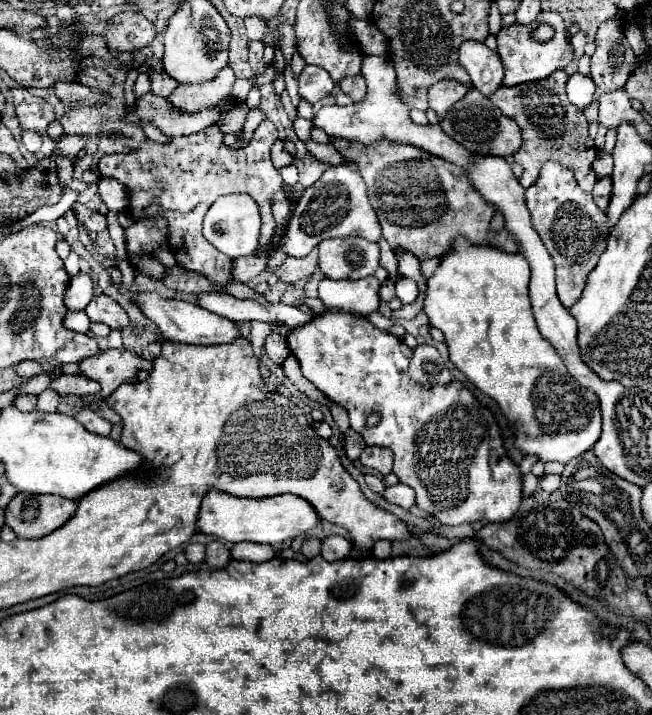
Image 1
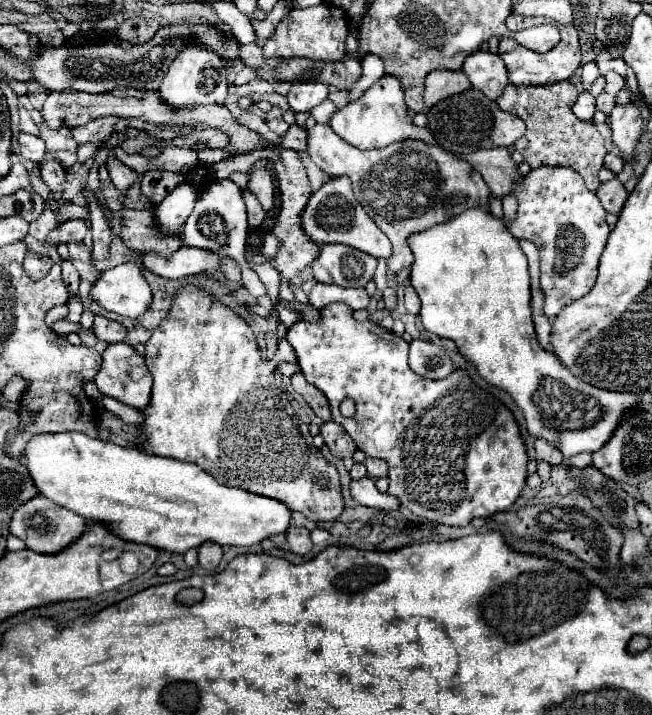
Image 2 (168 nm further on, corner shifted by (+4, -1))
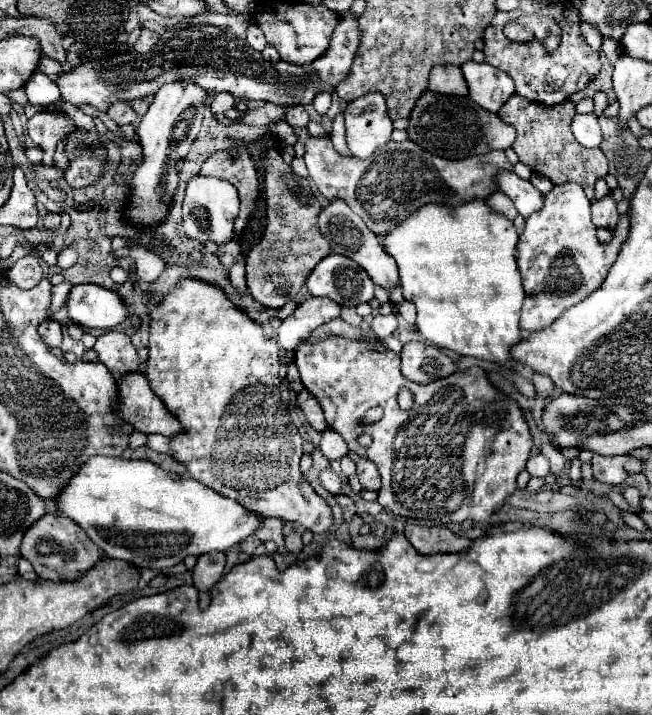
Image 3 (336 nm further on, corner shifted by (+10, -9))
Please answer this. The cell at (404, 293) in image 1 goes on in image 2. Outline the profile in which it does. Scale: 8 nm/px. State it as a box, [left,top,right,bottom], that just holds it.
[404,286,420,314]

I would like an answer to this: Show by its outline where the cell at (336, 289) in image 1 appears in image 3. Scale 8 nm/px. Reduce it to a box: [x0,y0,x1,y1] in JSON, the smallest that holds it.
[278,296,342,350]

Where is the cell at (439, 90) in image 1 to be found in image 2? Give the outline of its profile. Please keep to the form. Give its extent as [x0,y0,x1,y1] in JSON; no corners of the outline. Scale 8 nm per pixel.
[424,68,472,108]

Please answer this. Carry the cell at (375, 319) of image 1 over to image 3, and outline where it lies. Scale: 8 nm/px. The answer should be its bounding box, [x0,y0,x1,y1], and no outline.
[182,176,240,246]

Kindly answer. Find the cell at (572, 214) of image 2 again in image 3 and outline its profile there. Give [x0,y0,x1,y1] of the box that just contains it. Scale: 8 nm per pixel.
[516,184,628,330]

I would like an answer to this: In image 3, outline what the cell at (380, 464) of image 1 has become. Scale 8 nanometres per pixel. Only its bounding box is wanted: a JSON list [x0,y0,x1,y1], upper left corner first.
[348,454,380,490]

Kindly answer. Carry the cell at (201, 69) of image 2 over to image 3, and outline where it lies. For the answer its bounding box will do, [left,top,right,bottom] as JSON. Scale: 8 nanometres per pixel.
[126,82,210,226]

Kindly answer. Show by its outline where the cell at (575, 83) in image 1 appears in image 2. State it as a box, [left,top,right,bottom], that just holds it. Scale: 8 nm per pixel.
[574,92,596,122]

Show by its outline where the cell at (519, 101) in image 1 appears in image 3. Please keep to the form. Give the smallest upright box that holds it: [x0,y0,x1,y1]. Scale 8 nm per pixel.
[498,94,608,200]

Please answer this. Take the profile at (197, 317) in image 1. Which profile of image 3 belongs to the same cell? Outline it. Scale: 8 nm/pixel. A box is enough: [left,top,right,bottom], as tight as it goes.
[68,284,130,330]

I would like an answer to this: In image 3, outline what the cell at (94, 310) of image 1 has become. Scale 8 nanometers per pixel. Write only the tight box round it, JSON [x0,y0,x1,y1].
[94,332,140,374]

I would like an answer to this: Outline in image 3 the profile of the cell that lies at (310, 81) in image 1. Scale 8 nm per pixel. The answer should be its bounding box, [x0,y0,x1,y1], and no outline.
[286,106,308,126]

